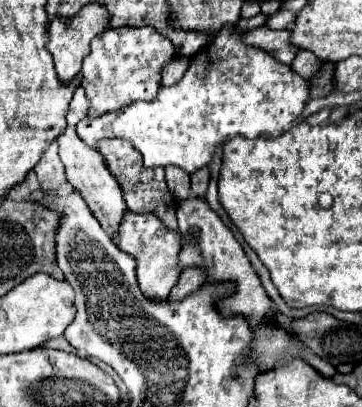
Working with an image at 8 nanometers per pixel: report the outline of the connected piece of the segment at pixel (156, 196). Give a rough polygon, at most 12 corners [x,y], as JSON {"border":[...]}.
{"border":[[127,140],[97,150],[131,212],[153,212],[177,228],[177,202],[163,168],[145,168]]}

